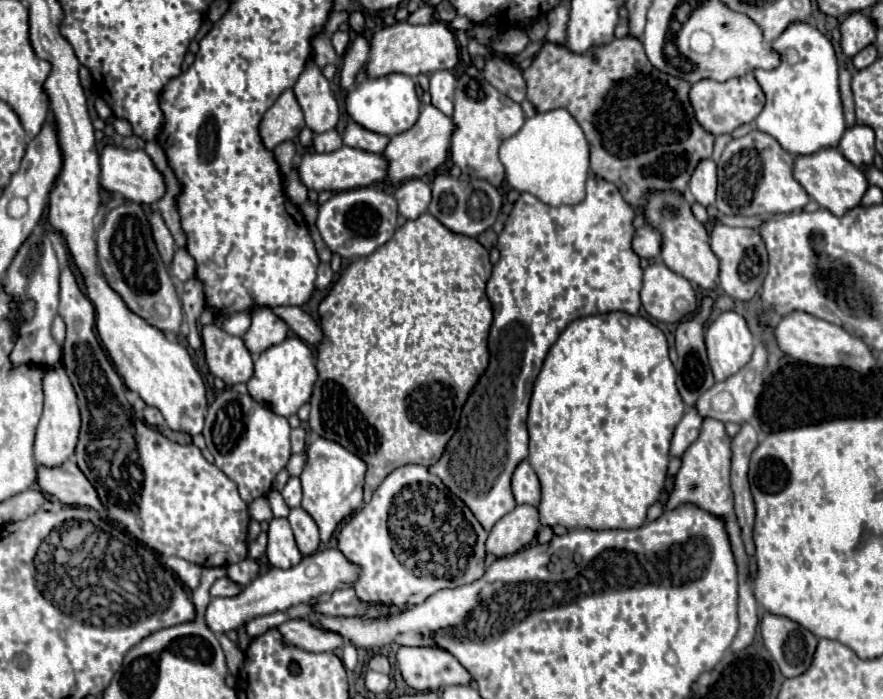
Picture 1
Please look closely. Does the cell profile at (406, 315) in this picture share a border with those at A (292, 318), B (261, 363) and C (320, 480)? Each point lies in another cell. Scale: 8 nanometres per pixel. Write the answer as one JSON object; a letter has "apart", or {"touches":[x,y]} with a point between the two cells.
{"A":{"touches":[323,335]},"B":{"touches":[317,375]},"C":{"touches":[353,454]}}

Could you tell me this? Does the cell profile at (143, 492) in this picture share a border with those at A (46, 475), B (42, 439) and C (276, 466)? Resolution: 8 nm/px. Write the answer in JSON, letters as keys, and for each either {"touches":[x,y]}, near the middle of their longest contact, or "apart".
{"A":{"touches":[91,484]},"B":{"touches":[77,404]},"C":{"touches":[233,482]}}

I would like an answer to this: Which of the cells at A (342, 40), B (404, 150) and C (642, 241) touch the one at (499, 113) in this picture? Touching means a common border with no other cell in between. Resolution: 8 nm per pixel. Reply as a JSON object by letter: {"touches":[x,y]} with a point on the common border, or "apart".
{"A":"apart","B":{"touches":[451,137]},"C":"apart"}

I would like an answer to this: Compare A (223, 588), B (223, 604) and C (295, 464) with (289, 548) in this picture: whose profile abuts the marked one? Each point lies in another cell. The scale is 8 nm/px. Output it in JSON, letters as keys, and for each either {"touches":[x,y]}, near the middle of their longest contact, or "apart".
{"A":"apart","B":{"touches":[289,567]},"C":"apart"}

